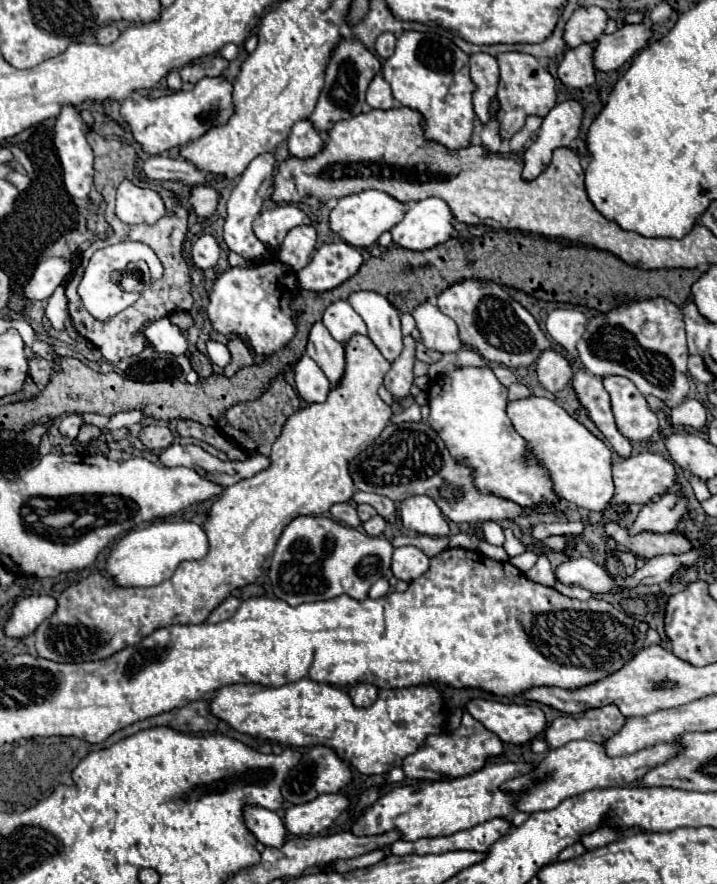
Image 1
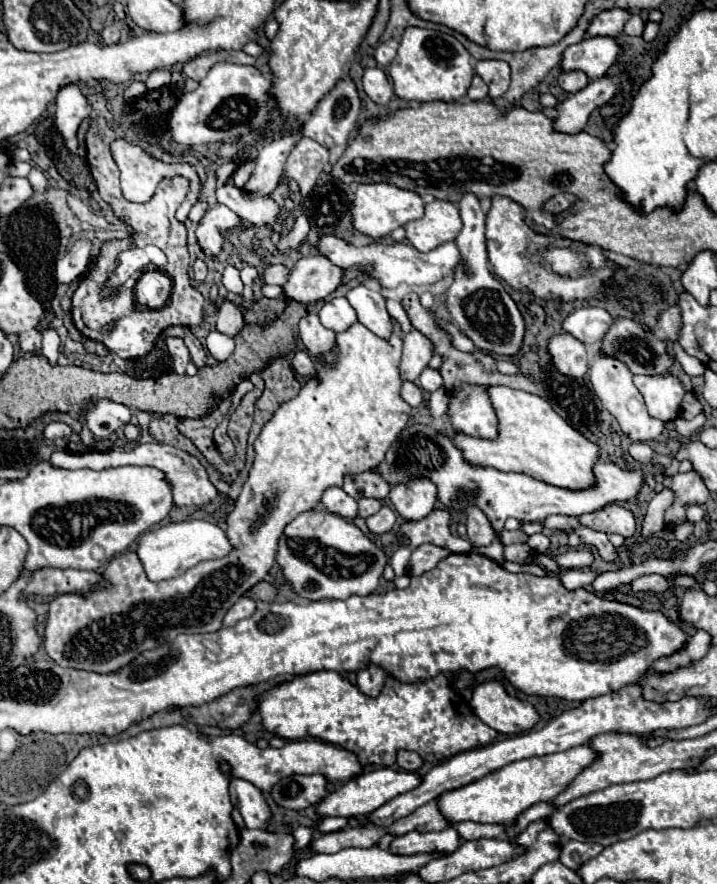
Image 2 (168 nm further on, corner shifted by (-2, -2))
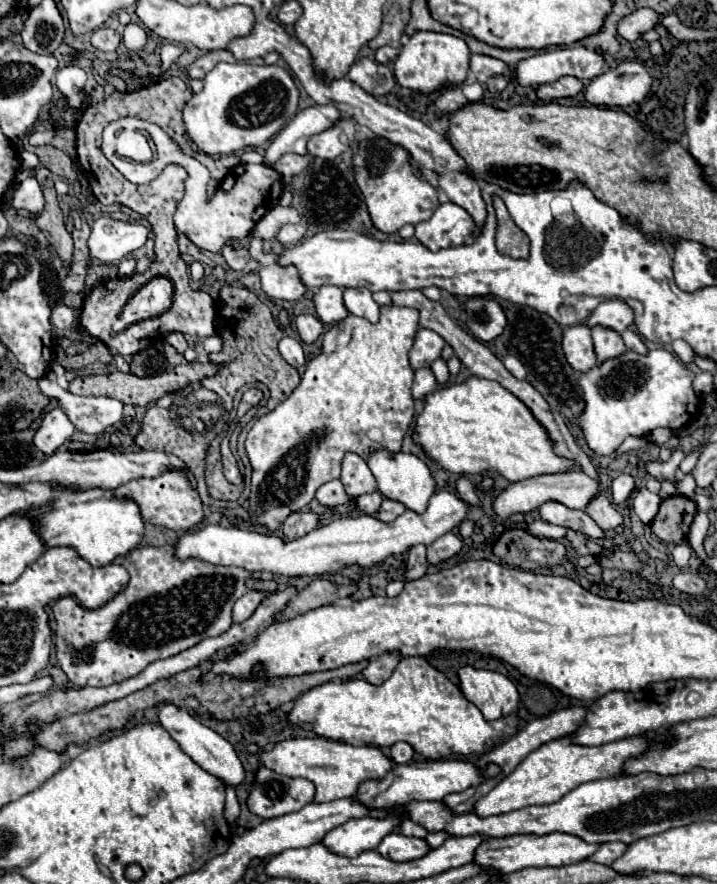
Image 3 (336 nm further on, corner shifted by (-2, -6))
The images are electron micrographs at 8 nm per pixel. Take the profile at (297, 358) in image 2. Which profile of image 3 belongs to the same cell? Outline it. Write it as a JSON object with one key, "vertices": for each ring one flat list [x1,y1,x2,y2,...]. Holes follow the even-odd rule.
{"vertices":[[285,336,279,342,279,352,293,368,303,368,305,366,305,354,303,354,303,348,301,348,301,344,297,340]]}

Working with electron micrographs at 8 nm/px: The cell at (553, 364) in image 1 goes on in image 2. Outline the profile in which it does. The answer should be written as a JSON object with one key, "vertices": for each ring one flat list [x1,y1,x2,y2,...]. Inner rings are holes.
{"vertices":[[567,332,555,334,551,338,549,352,553,356,553,364,561,374,567,374,571,378,581,378,589,370,585,344,581,340,575,340,575,336]]}

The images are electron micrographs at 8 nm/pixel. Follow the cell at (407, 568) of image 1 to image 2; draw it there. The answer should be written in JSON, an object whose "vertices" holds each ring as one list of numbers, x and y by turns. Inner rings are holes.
{"vertices":[[421,544,411,554,411,560,409,560,411,574,419,576,419,574,423,574,427,570,433,570,449,554,451,554,451,550,447,550,447,548,439,548,435,544]]}

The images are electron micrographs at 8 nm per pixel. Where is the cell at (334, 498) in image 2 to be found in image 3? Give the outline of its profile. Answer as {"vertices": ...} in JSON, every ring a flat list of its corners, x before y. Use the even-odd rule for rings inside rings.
{"vertices":[[331,480,327,484,323,484,319,488,319,492,315,494,315,498,319,500,319,504,323,504,325,508,335,508,335,506,343,506,349,504,351,498,345,494,341,480]]}

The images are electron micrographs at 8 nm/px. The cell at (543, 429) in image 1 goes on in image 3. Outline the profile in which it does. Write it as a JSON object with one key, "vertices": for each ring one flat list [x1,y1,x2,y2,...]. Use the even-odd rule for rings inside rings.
{"vertices":[[467,378,461,384,443,386,425,398,425,408,415,422,413,440,455,474,499,474,509,482,539,474,569,472,575,460,555,454,553,440,533,412,495,380]]}

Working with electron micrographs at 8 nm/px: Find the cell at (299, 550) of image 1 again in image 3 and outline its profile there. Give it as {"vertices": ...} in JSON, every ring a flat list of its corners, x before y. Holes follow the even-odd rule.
{"vertices":[[295,512,283,522,283,538,285,542,293,542,297,538,303,538,305,534,319,528,321,516,315,512]]}

